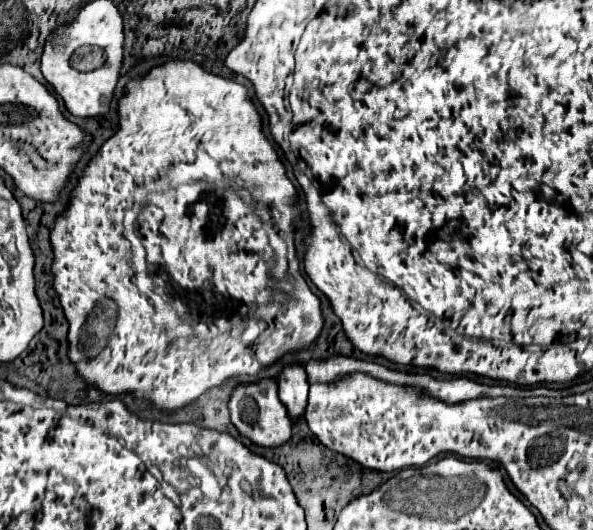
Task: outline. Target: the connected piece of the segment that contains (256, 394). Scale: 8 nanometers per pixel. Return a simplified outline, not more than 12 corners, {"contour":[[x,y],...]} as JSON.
{"contour":[[274,380],[238,386],[228,408],[236,430],[276,448],[292,422]]}

